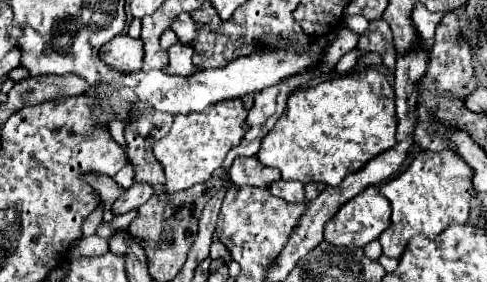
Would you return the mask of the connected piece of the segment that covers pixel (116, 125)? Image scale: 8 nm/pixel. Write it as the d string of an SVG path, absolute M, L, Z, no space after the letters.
M113 119L110 122L110 126L109 126L111 135L113 136L113 138L115 138L116 142L119 142L119 144L121 144L121 146L123 146L125 148L125 152L127 151L127 145L126 145L126 141L125 141L125 137L124 137L124 124L122 124L122 122L118 119Z

